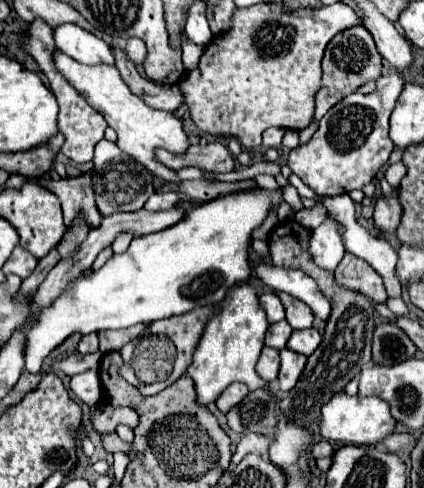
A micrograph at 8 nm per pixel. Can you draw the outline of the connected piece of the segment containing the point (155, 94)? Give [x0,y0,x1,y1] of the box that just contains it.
[113,48,185,112]

